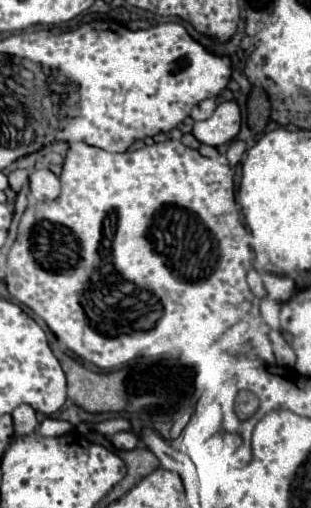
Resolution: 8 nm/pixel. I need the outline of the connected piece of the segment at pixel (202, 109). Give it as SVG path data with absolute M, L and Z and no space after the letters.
M205 99L205 101L201 101L201 103L197 103L197 105L193 107L191 117L193 117L195 121L201 121L201 119L205 119L205 117L211 117L215 107L217 107L217 105L215 105L213 99Z

